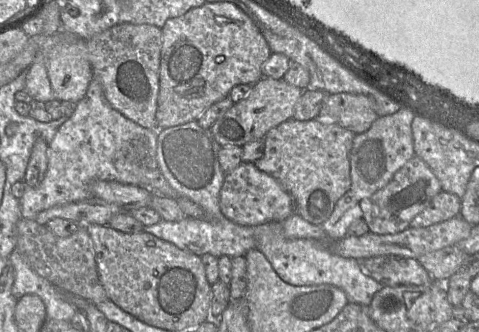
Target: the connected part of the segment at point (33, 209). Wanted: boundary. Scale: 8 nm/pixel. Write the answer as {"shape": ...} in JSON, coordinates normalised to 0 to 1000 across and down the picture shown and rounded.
{"shape":[[[192,238],[177,292],[161,307],[154,343],[129,377],[102,434],[102,491],[90,545],[73,566],[52,551],[50,587],[40,599],[46,651],[73,663],[84,639],[111,620],[184,599],[192,593],[188,557],[200,542],[286,557],[363,599],[378,593],[355,560],[332,503],[311,509],[294,494],[305,470],[326,470],[326,443],[328,389],[296,383],[234,325],[217,286],[211,250],[203,238]]]}

